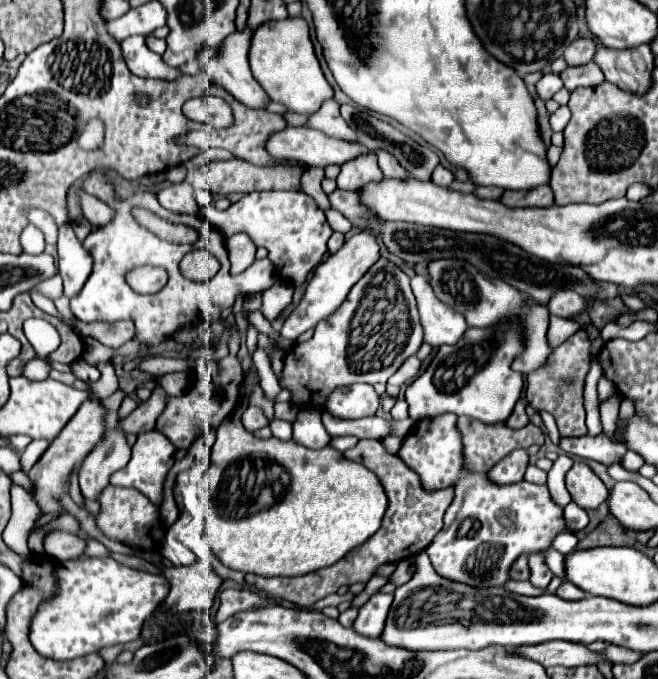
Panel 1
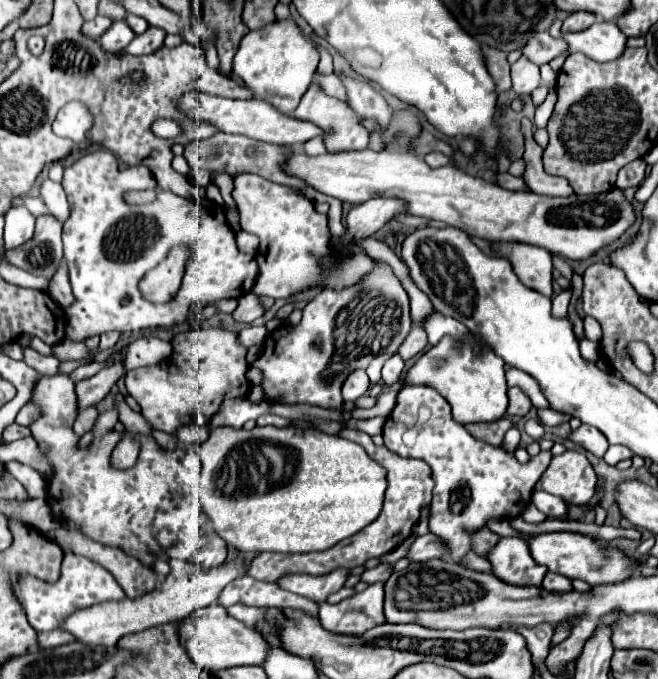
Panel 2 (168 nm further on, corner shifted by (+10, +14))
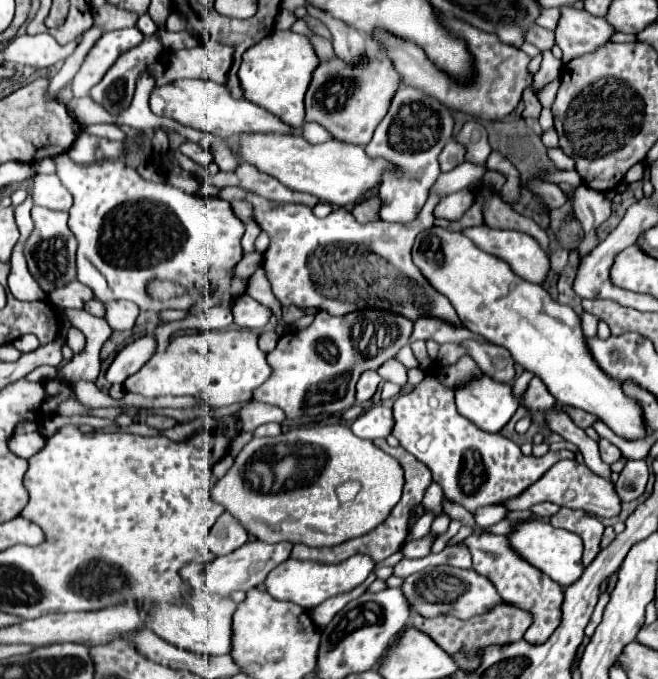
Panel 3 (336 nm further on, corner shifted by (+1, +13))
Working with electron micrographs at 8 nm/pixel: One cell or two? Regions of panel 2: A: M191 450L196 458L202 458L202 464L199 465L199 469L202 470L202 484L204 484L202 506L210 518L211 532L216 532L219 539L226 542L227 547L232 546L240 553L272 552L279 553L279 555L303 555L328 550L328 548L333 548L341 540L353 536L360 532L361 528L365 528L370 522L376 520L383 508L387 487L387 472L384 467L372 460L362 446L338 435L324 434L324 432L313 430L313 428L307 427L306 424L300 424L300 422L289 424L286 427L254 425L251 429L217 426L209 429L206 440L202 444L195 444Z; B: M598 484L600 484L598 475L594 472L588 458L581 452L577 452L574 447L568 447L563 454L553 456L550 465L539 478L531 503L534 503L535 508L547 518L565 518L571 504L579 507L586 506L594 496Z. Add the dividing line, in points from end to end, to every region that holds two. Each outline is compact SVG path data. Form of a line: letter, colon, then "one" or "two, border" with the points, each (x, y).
A: one
B: two, border (535, 491), (545, 490), (559, 495), (570, 504)

